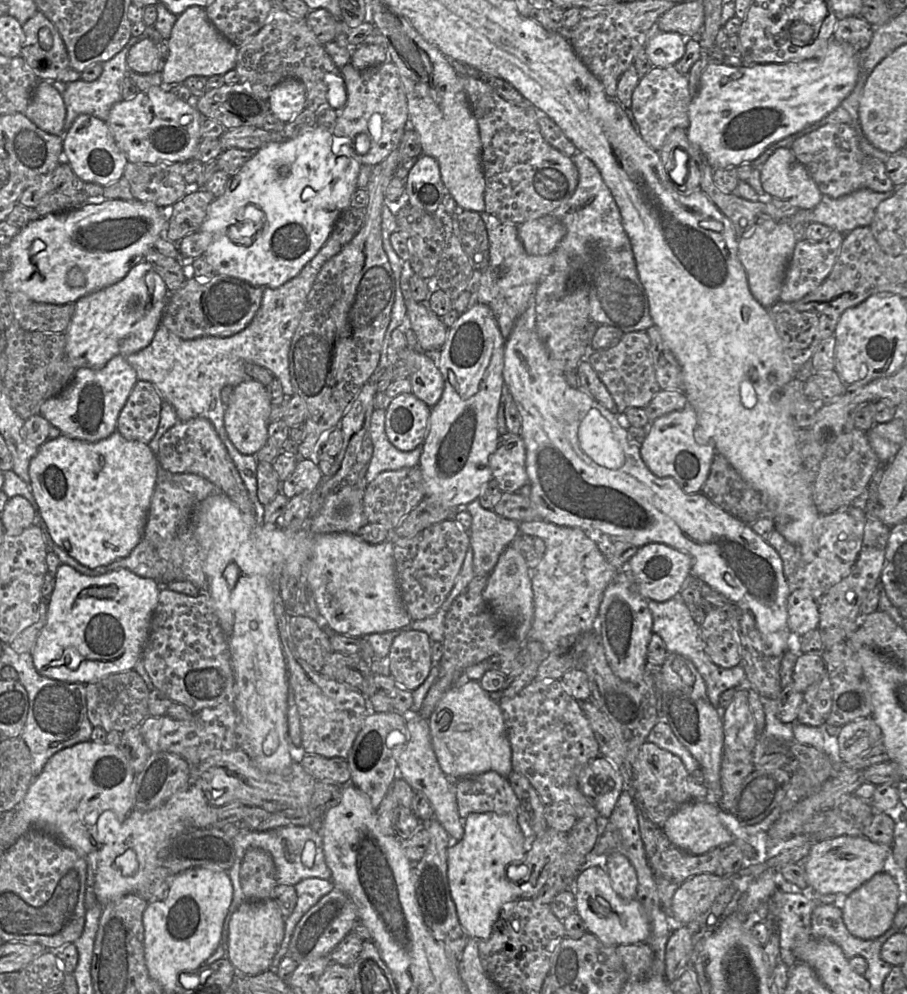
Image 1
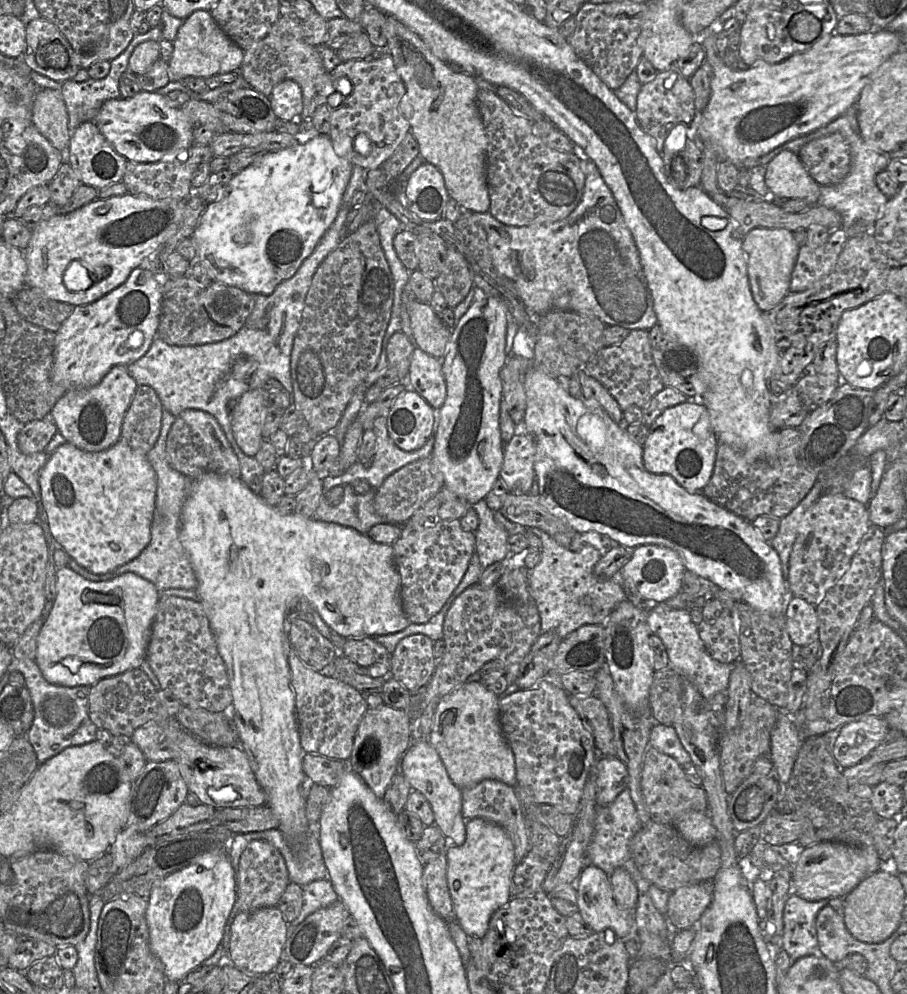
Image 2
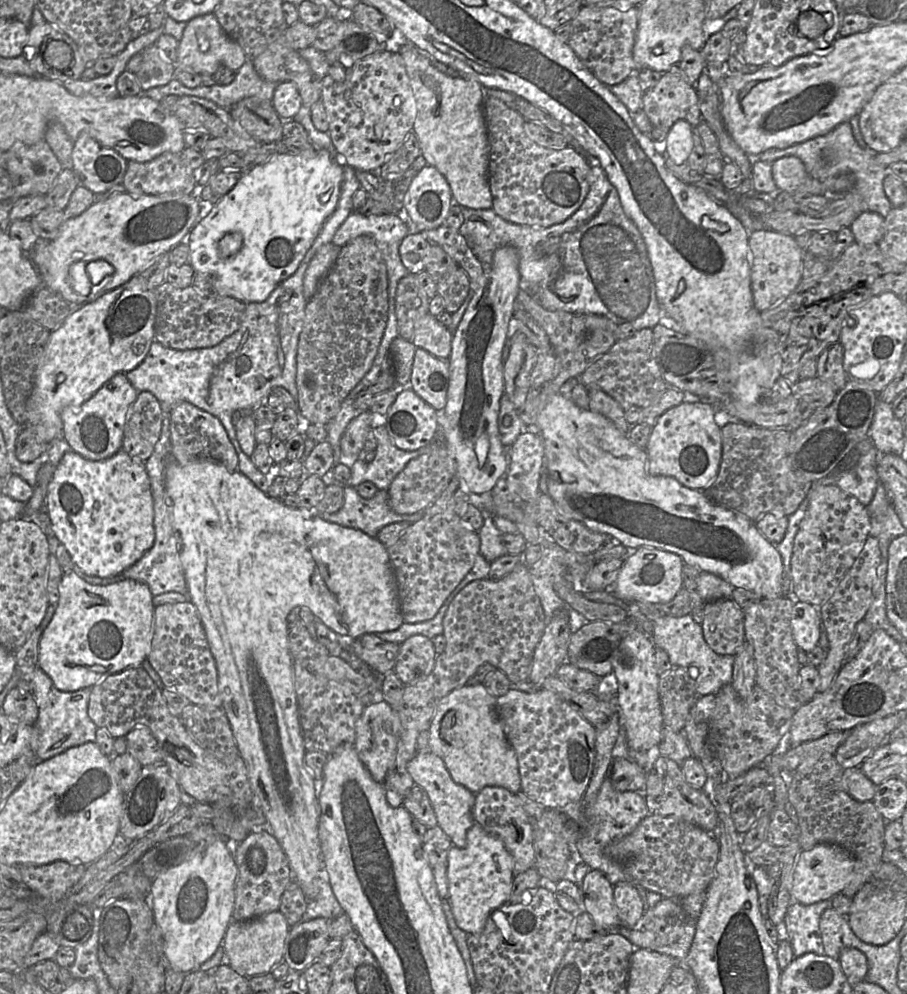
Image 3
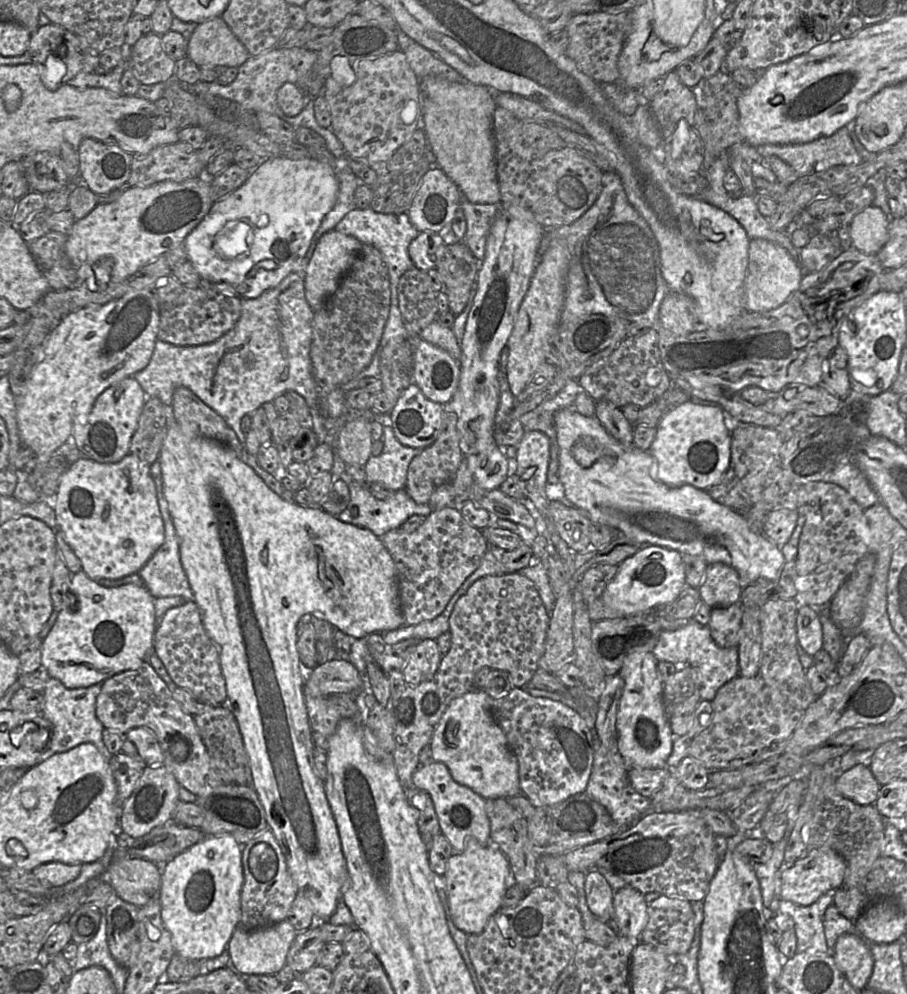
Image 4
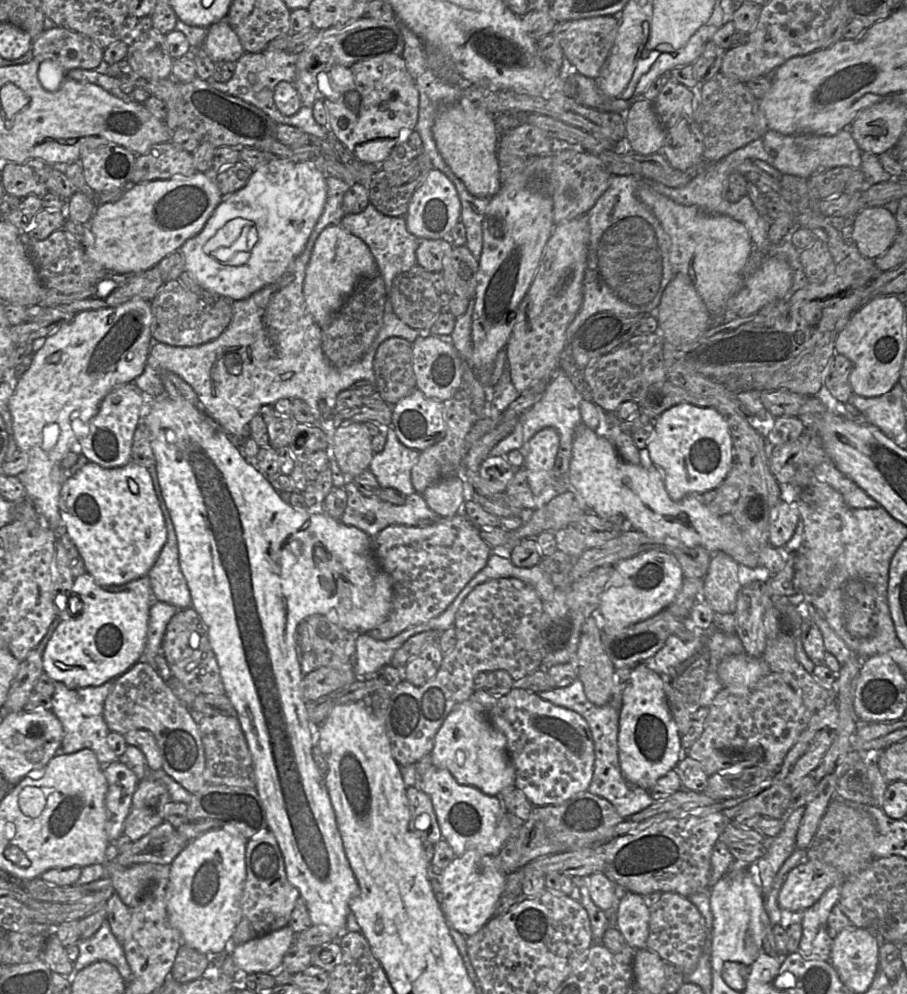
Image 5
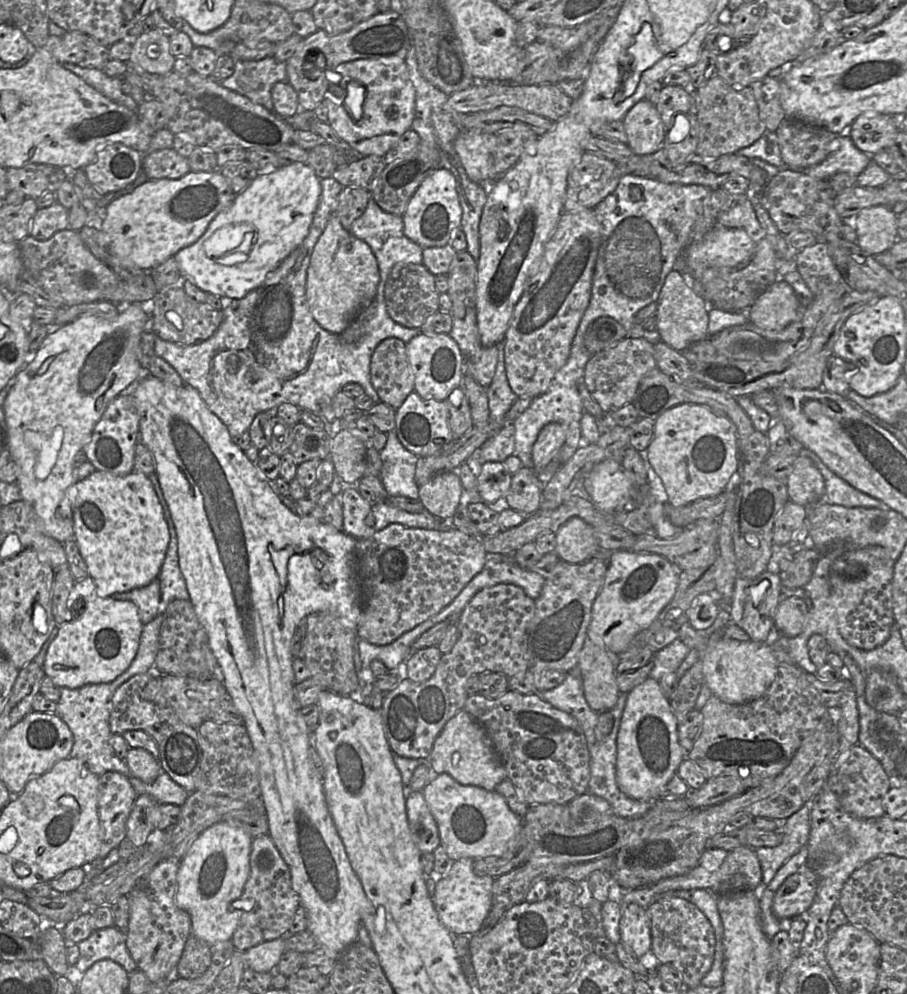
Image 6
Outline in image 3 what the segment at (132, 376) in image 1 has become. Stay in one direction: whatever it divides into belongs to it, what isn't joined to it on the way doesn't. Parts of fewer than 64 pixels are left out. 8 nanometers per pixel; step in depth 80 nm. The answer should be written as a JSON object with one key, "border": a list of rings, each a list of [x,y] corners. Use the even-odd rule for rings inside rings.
{"border":[[[119,372],[81,406],[64,408],[61,413],[63,437],[72,450],[91,460],[104,460],[117,453],[122,447],[124,428],[138,393],[126,373]]]}

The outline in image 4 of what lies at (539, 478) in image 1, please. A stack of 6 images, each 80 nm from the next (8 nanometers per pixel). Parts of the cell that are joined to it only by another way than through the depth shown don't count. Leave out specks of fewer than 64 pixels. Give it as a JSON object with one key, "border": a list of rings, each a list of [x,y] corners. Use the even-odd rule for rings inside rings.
{"border":[[[574,407],[560,409],[554,415],[554,425],[556,429],[556,438],[559,447],[559,481],[563,487],[565,500],[572,506],[586,513],[587,516],[596,523],[615,528],[622,532],[628,538],[634,540],[641,545],[656,545],[664,548],[670,548],[680,552],[681,554],[690,554],[703,558],[707,564],[714,562],[722,562],[733,567],[739,576],[742,572],[746,572],[747,579],[755,582],[758,579],[768,579],[778,581],[781,575],[785,560],[779,547],[768,539],[763,533],[754,532],[745,516],[736,512],[718,502],[714,501],[706,491],[697,489],[691,485],[681,485],[670,487],[660,482],[654,475],[654,459],[649,451],[641,450],[635,446],[623,446],[615,438],[613,438],[602,426],[596,416],[587,417],[581,415]]]}

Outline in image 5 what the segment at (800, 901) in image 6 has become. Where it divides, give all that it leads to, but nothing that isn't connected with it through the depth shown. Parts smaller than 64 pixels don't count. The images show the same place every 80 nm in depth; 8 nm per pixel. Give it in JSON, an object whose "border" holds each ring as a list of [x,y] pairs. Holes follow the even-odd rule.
{"border":[[[818,860],[804,861],[786,875],[778,894],[778,905],[781,910],[802,913],[838,880],[839,872],[833,866]]]}

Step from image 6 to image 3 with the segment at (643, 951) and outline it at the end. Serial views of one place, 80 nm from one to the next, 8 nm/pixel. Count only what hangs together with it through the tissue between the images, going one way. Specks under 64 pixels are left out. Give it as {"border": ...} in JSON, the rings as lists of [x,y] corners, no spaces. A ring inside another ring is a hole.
{"border":[[[618,882],[613,886],[613,895],[621,923],[633,928],[644,915],[643,901],[635,885]]]}

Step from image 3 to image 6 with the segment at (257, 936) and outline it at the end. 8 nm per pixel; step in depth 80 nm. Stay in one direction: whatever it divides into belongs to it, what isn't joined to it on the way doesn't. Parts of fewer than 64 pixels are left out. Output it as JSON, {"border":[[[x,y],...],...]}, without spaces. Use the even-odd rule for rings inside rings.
{"border":[[[280,937],[265,941],[243,952],[244,969],[274,973],[276,966],[286,951],[286,939]]]}

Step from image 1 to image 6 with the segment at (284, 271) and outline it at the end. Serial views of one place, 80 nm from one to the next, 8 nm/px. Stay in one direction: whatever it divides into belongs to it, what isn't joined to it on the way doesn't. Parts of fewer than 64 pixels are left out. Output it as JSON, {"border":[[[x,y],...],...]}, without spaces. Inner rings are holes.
{"border":[[[293,163],[281,165],[275,170],[259,170],[252,183],[235,196],[227,208],[212,219],[202,236],[173,256],[178,263],[181,277],[191,281],[201,290],[226,301],[244,297],[261,286],[266,277],[275,271],[282,261],[303,242],[309,232],[320,195],[321,179],[308,164]],[[250,231],[256,232],[256,238],[244,262],[236,265],[221,265],[214,261],[214,258],[223,256],[226,252],[238,247],[244,235]]]}

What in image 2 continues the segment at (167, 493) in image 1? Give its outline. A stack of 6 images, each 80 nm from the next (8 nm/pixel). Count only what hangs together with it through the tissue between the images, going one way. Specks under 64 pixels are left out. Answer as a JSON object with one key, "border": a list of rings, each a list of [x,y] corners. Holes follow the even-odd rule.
{"border":[[[155,505],[149,544],[138,557],[120,566],[111,573],[115,573],[115,577],[117,577],[126,572],[132,572],[149,580],[160,592],[170,588],[197,590],[198,578],[193,568],[190,555],[180,540],[180,520],[163,519],[163,516],[158,516]]]}

